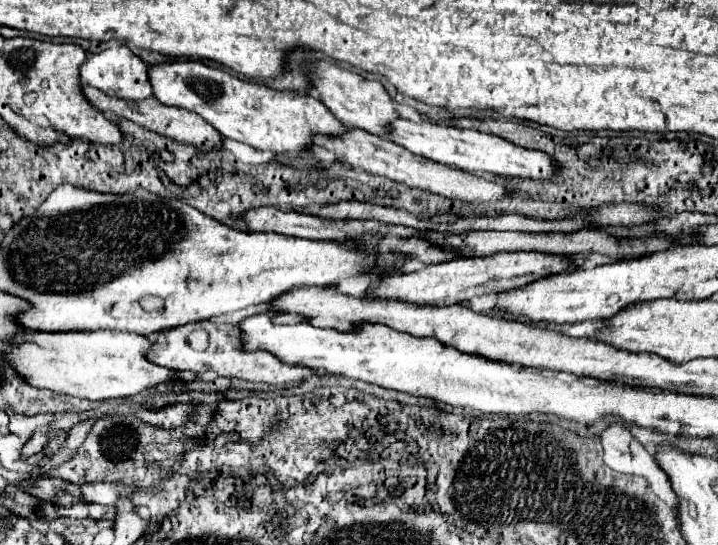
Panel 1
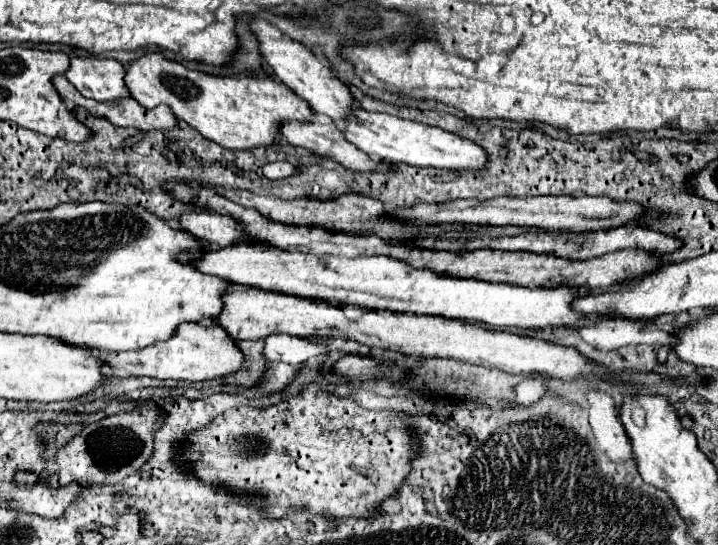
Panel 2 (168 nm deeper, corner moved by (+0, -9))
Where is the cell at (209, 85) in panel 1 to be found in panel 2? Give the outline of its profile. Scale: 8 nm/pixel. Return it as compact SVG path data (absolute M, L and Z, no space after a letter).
M144 54L138 60L134 60L124 76L126 88L130 90L130 96L144 108L154 108L158 104L166 104L176 118L190 124L194 130L198 130L206 140L216 142L218 146L230 148L230 150L252 150L256 146L270 146L274 138L278 136L278 126L284 120L310 120L312 110L306 106L302 98L298 98L288 86L278 82L276 78L268 74L252 74L252 72L240 72L234 76L214 76L204 74L198 70L190 70L180 62L168 60L162 54Z

